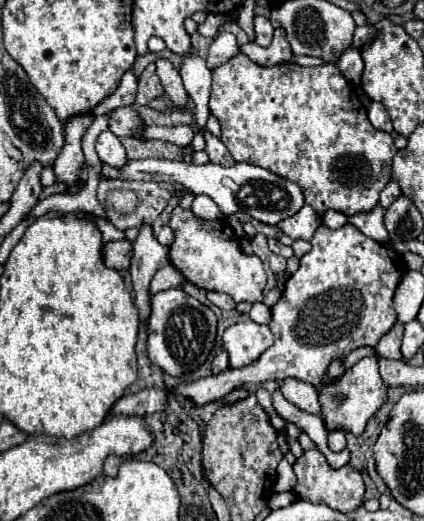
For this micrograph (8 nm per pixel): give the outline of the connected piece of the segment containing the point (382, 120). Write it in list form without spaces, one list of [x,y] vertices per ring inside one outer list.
[[[371,102],[371,104],[369,104],[369,108],[367,108],[367,114],[369,114],[371,124],[373,124],[377,130],[383,130],[383,132],[393,132],[391,118],[389,118],[387,110],[385,110],[379,102]]]

